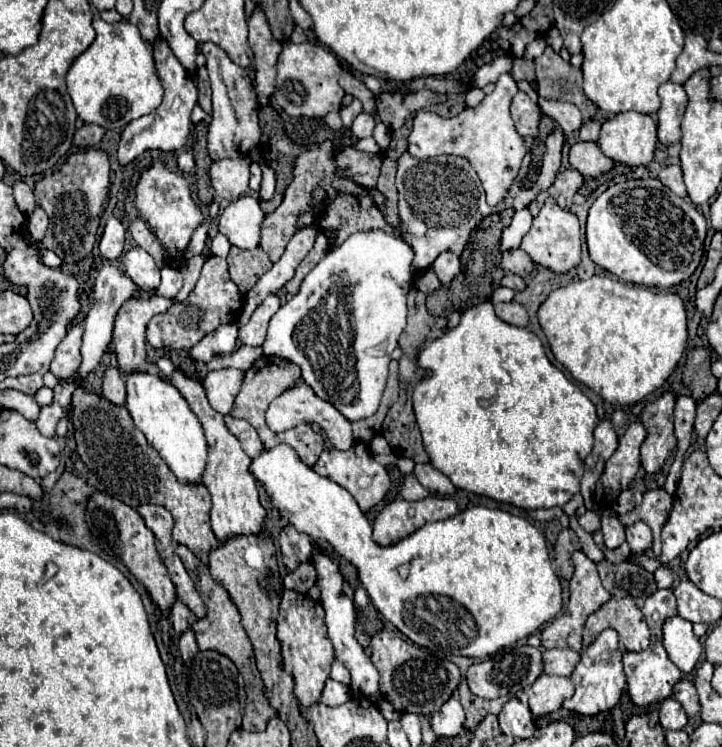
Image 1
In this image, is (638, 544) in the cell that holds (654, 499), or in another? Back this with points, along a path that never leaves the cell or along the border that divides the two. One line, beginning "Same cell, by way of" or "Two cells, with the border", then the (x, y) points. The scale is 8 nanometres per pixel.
Two cells, with the border (626, 527), (640, 521), (645, 522), (645, 524), (651, 527), (653, 531), (653, 545), (649, 554)

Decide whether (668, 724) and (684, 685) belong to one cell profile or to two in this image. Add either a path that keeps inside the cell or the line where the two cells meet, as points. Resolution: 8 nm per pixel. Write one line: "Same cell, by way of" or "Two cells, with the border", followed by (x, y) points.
Two cells, with the border (672, 697), (675, 700), (677, 700), (679, 704), (681, 704), (682, 709), (685, 710), (689, 718)

